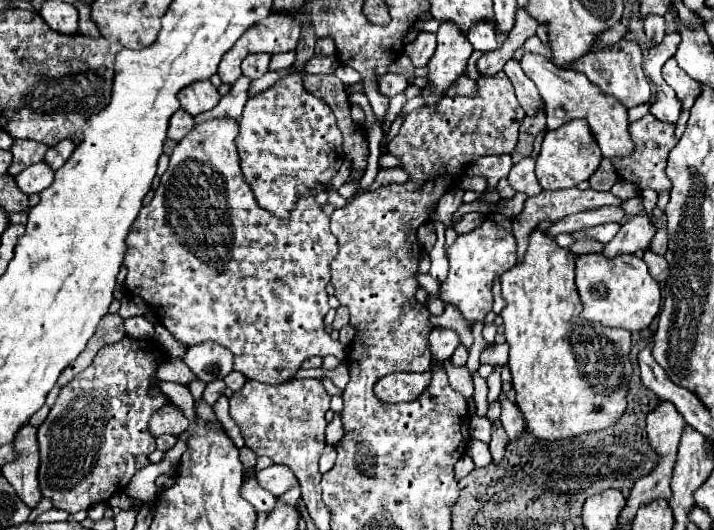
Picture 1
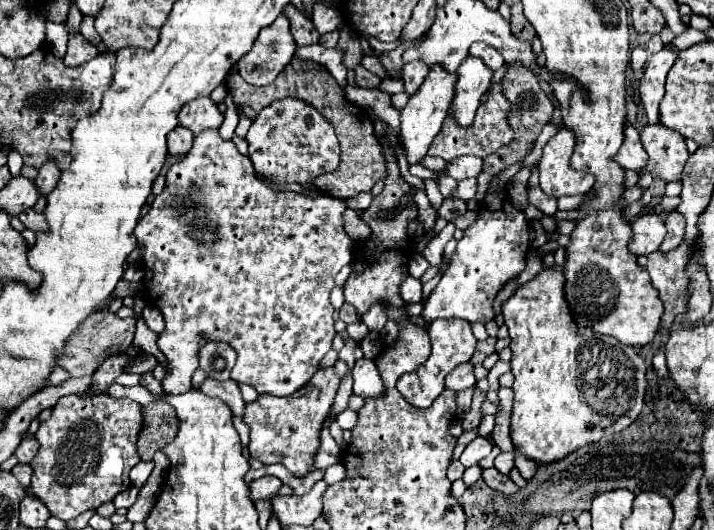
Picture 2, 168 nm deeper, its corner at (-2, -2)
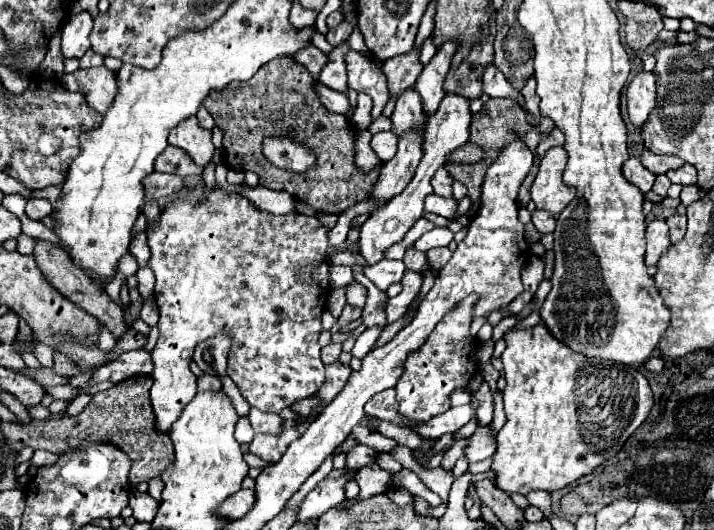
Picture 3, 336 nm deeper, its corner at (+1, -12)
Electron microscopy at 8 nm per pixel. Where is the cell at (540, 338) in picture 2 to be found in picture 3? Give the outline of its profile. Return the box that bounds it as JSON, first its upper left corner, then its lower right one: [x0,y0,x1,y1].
[492,322,654,492]

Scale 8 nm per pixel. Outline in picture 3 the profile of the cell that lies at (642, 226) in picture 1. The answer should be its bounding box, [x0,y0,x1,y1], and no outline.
[644,220,670,266]

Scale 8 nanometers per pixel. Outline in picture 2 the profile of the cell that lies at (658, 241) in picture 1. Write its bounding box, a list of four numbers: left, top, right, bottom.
[659,212,685,252]

